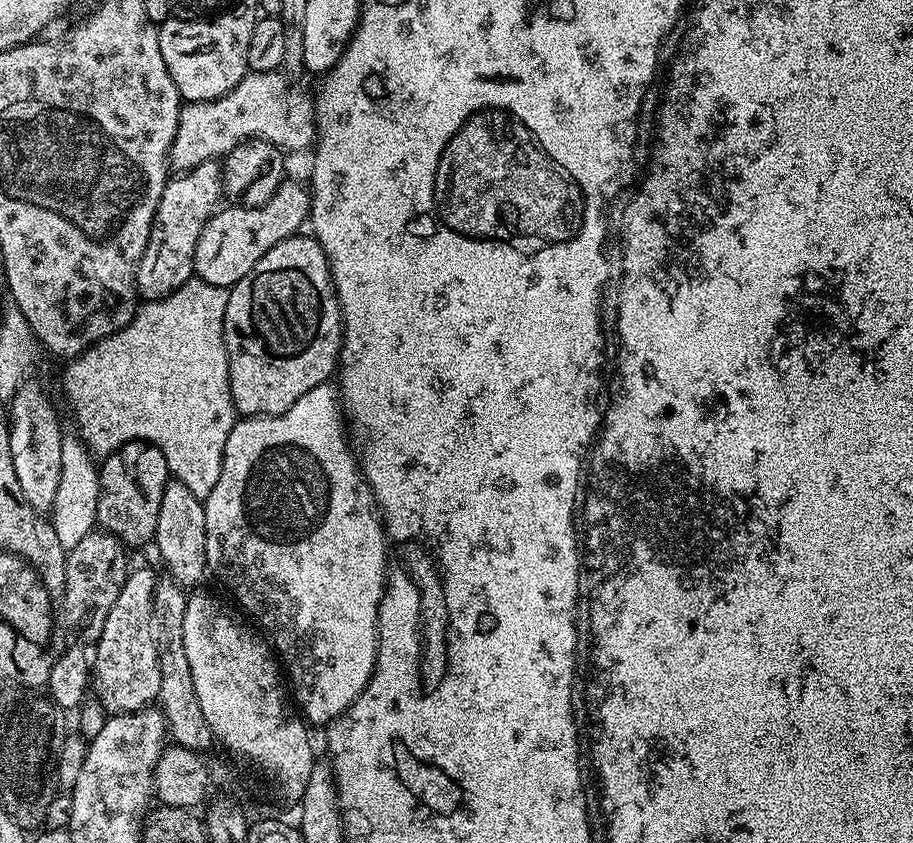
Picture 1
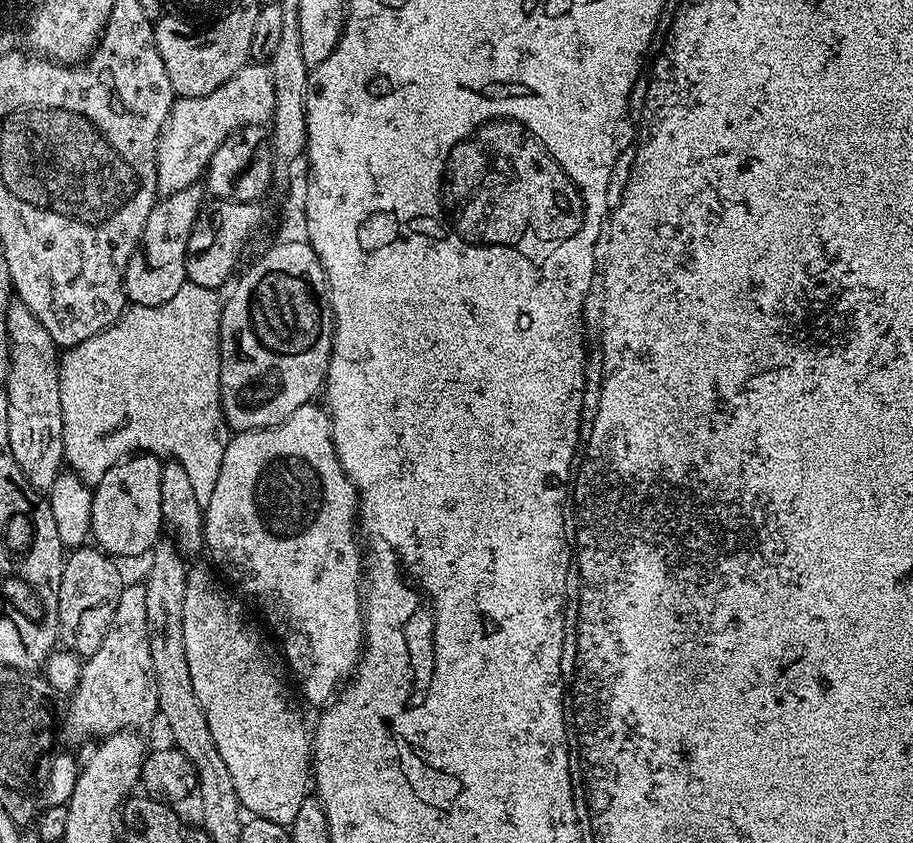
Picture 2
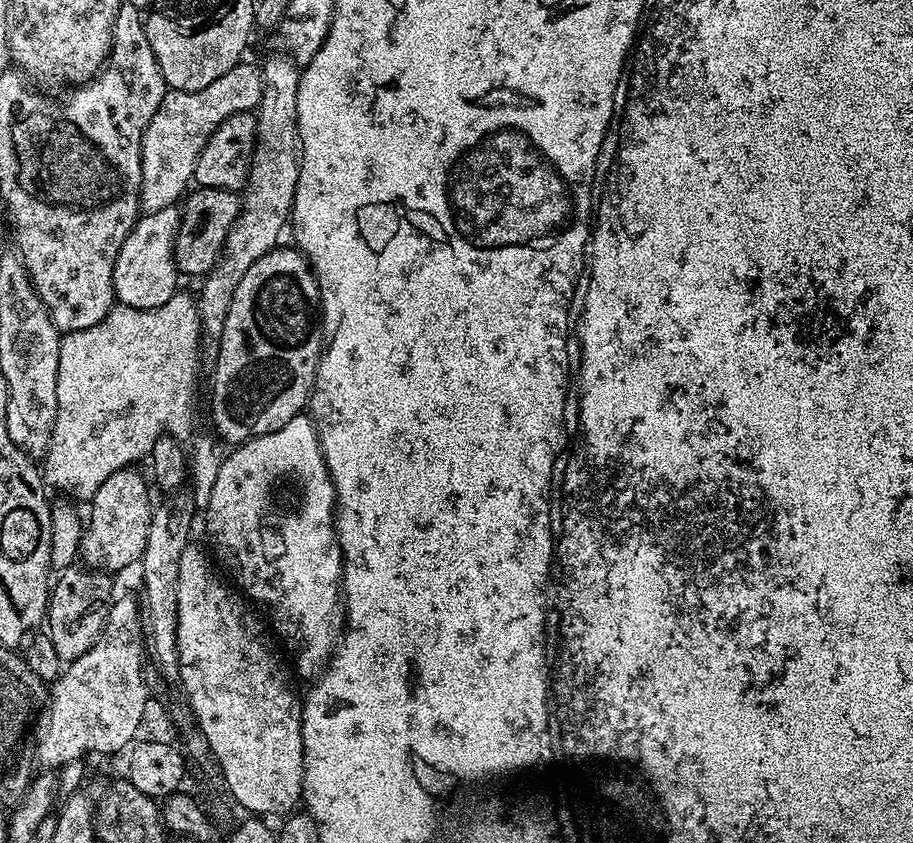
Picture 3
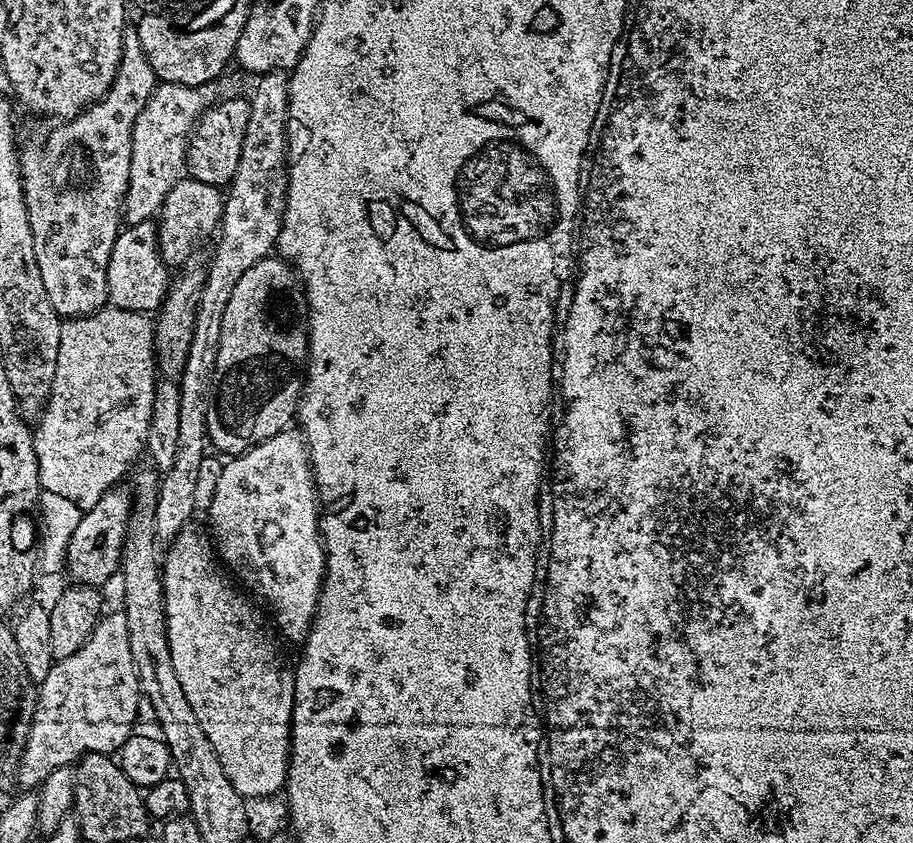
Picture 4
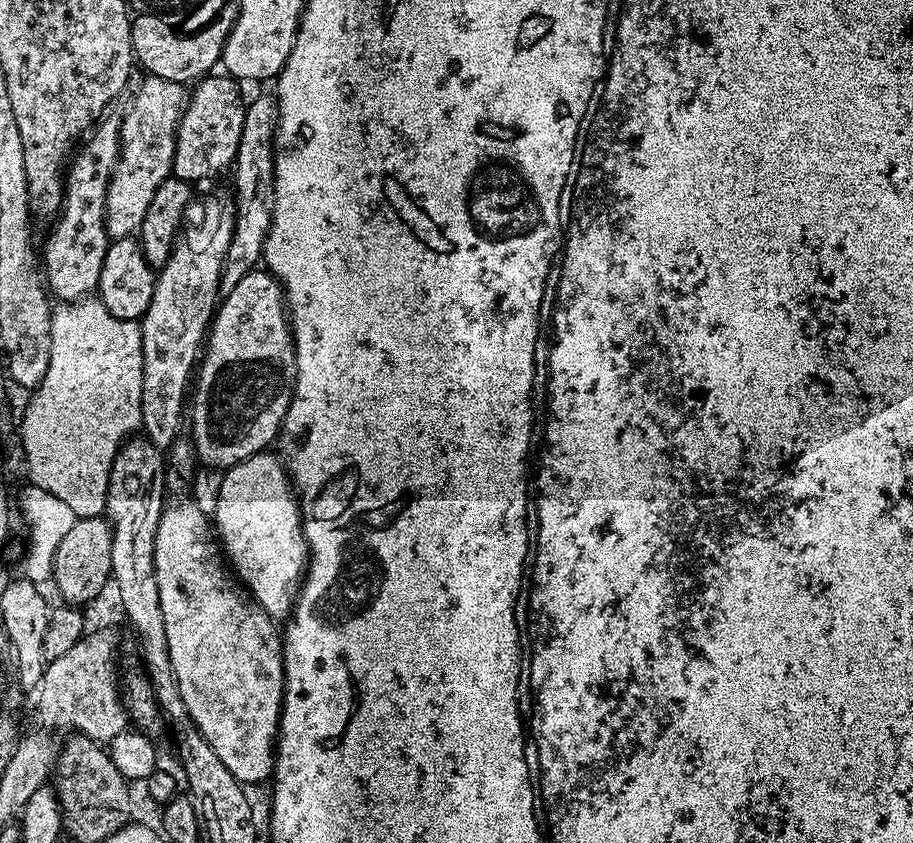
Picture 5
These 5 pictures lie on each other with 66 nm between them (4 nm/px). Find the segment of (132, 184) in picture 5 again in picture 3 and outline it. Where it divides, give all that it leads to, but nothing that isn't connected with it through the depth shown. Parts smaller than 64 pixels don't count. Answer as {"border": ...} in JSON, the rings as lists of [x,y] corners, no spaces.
{"border":[[[216,79],[197,92],[165,91],[162,106],[158,106],[158,114],[150,118],[142,138],[140,207],[145,213],[164,214],[160,212],[166,211],[189,191],[196,174],[198,154],[202,154],[202,146],[206,146],[210,134],[220,125],[216,120],[208,120],[208,104],[220,84],[222,82]]]}

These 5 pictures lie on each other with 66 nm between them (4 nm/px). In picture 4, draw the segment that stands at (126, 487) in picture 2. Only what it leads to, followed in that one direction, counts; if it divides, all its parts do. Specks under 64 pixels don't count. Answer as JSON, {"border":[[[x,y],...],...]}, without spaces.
{"border":[[[117,486],[81,515],[77,529],[68,547],[67,575],[72,575],[77,585],[103,589],[104,583],[120,570],[124,553],[124,539],[128,533],[128,517],[132,515],[133,499],[123,487]]]}

